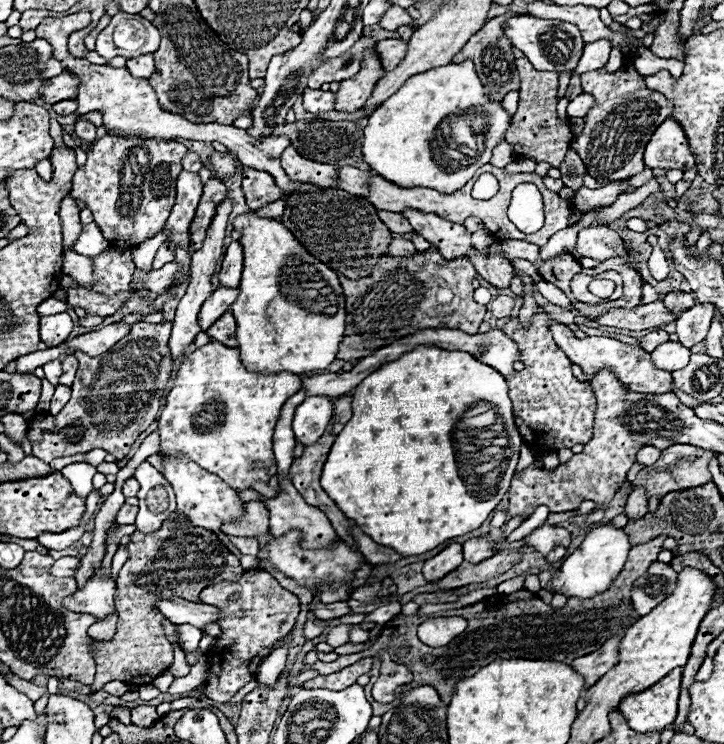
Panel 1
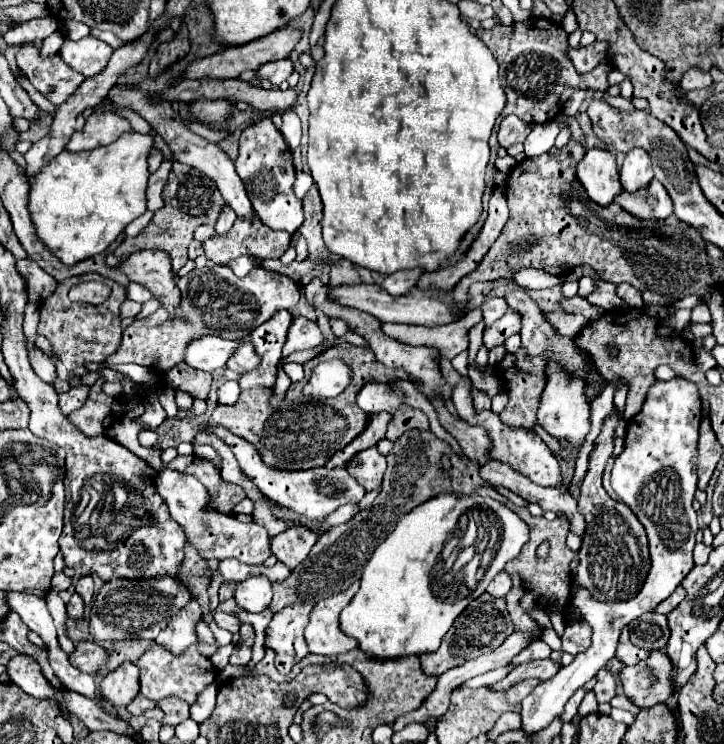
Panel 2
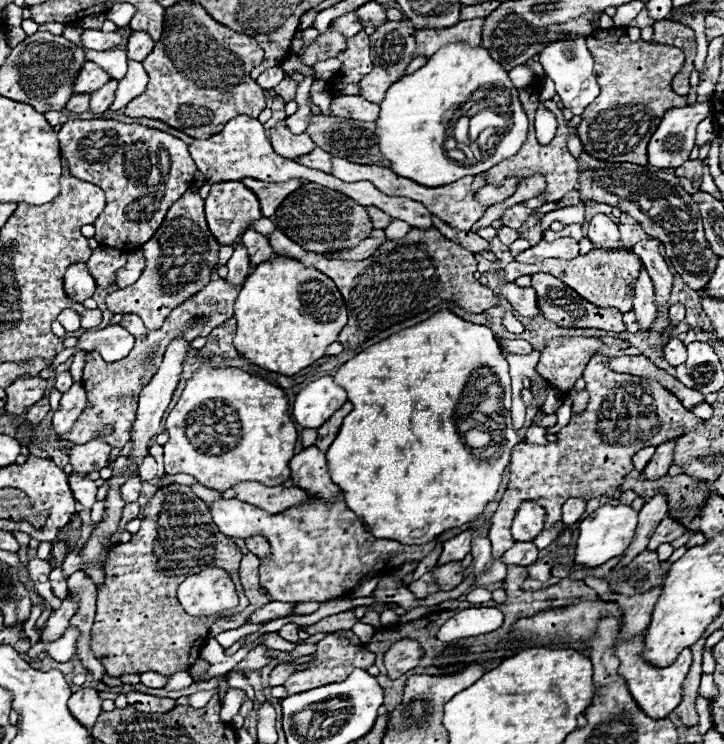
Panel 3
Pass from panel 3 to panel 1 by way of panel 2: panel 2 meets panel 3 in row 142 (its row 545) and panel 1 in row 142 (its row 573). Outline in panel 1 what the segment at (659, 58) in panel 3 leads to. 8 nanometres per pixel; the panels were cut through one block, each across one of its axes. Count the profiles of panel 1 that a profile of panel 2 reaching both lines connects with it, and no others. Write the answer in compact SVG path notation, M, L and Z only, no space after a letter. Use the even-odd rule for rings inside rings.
M626 58L624 66L618 72L606 72L606 68L598 68L592 72L584 72L582 76L582 90L594 96L594 106L586 114L584 132L574 138L572 148L580 154L586 164L586 170L594 178L604 180L624 180L644 170L642 154L646 150L652 132L672 116L674 104L666 100L664 94L646 88L644 76L640 76L634 68L634 58ZM644 98L648 102L648 114L638 114L628 110L628 104Z

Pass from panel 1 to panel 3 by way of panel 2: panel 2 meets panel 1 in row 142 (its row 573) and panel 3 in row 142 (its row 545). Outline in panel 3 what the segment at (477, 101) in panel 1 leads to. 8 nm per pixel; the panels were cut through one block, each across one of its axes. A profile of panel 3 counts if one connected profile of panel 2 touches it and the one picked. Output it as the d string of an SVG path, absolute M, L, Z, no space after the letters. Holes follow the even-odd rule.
M454 42L442 46L434 56L428 58L428 62L418 68L414 74L400 78L394 82L386 98L380 102L380 118L376 122L378 134L380 134L380 148L384 152L384 158L392 162L392 170L400 172L400 176L408 176L410 180L416 180L424 186L444 186L454 180L460 180L468 174L480 174L488 168L500 164L506 158L512 158L527 139L529 120L526 112L522 110L522 104L518 100L518 92L508 78L508 72L500 62L496 62L490 52L482 46L468 46L464 42ZM502 86L510 92L510 108L512 108L512 128L504 136L504 140L496 146L494 154L490 156L490 162L480 162L474 166L460 166L456 160L446 156L444 140L448 124L458 110L478 88L496 88ZM392 94L392 96L390 96ZM396 100L396 102L390 102ZM402 100L402 102L400 102ZM390 104L398 104L396 110L390 110ZM388 112L398 112L398 116L392 116ZM402 124L402 126L400 126Z

